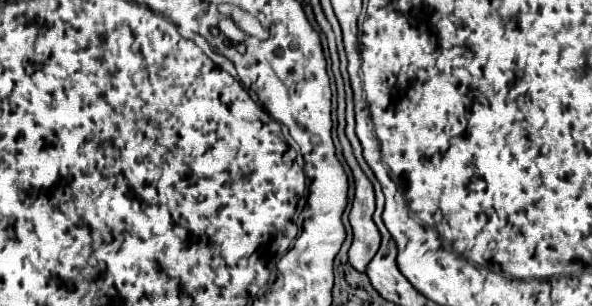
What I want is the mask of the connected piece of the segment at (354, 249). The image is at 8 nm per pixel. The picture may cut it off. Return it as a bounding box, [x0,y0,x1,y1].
[343,139,381,273]

